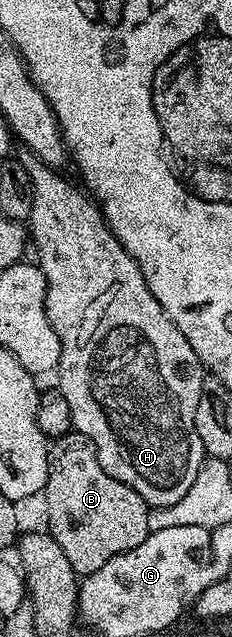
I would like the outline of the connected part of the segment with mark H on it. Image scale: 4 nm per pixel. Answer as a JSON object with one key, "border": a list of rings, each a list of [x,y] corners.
{"border":[[[24,153],[19,156],[19,160],[26,169],[26,173],[30,173],[34,205],[30,205],[30,217],[26,220],[26,227],[30,232],[31,246],[33,248],[36,246],[36,251],[40,254],[38,265],[46,277],[48,286],[46,289],[46,317],[50,321],[54,333],[58,333],[58,341],[62,345],[58,368],[58,376],[60,375],[58,389],[70,405],[73,428],[92,440],[102,469],[106,469],[106,473],[110,473],[110,477],[122,481],[122,485],[130,485],[130,489],[134,489],[134,493],[138,493],[138,497],[145,499],[149,508],[174,505],[178,501],[182,501],[182,497],[186,497],[190,485],[194,485],[194,477],[198,477],[198,469],[204,464],[206,458],[202,437],[198,437],[198,429],[194,425],[194,413],[198,409],[198,397],[202,397],[206,369],[200,364],[200,358],[194,353],[190,341],[186,341],[186,337],[182,337],[178,325],[168,316],[166,309],[162,309],[162,305],[158,305],[154,293],[150,293],[150,289],[142,277],[142,269],[138,269],[134,257],[130,257],[130,253],[118,241],[118,237],[114,237],[114,233],[108,228],[108,222],[104,220],[104,212],[100,210],[99,206],[79,186],[76,188],[66,176],[60,175],[64,173],[55,167],[46,165],[37,155]]]}

